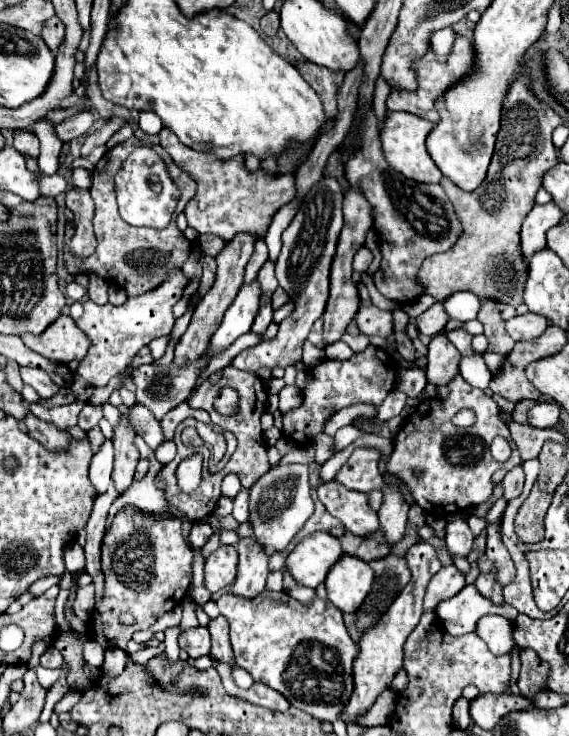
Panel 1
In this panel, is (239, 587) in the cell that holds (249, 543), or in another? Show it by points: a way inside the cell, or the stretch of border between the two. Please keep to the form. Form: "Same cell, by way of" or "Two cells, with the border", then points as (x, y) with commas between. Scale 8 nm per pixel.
Same cell, by way of (252, 568)

